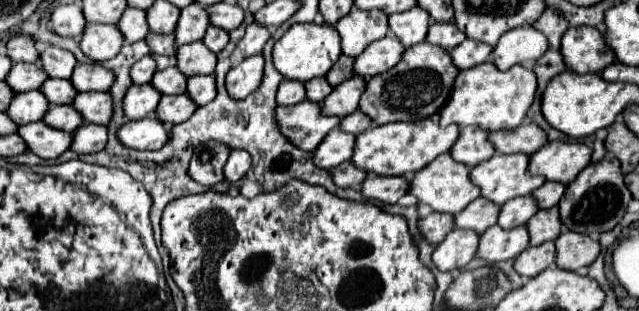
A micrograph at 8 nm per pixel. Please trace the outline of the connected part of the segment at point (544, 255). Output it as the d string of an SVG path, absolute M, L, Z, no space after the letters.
M548 241L538 247L524 249L524 253L520 253L520 257L516 257L514 269L522 277L536 277L538 273L542 273L544 269L548 269L554 263L556 263L556 247L552 241Z

